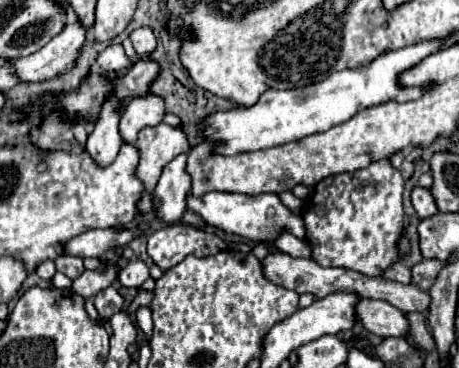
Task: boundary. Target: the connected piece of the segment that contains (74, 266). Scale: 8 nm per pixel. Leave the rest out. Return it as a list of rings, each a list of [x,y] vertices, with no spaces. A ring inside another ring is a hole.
[[[62,254],[56,258],[56,270],[66,274],[68,278],[78,278],[84,272],[84,262],[78,256],[70,256],[70,254]]]

